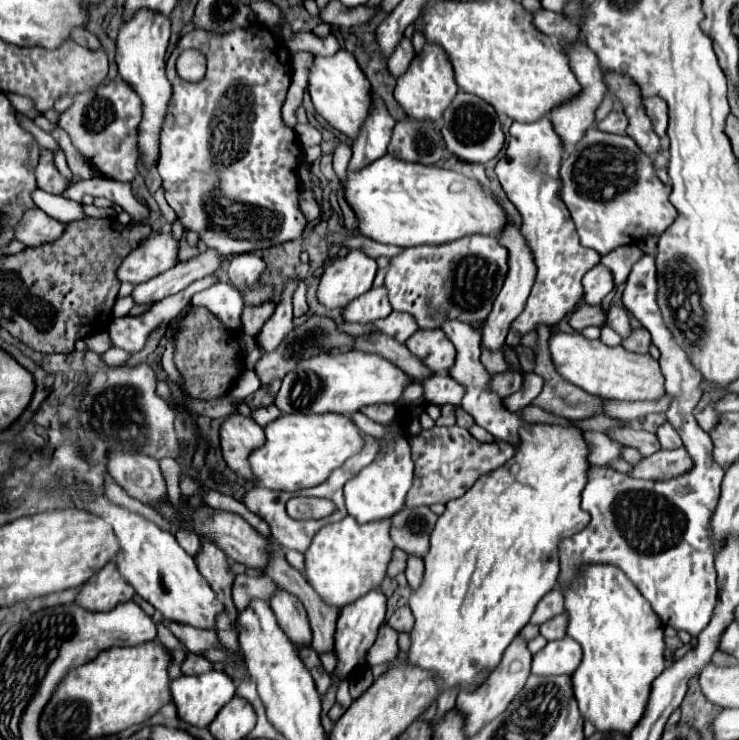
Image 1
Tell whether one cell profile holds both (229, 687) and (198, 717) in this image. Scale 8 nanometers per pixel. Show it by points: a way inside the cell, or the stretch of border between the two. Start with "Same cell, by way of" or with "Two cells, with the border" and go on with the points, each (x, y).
Same cell, by way of (209, 703), (202, 717)

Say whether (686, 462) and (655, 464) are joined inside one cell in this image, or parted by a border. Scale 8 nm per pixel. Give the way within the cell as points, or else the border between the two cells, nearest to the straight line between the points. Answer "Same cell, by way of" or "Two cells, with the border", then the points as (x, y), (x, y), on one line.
Same cell, by way of (677, 470)

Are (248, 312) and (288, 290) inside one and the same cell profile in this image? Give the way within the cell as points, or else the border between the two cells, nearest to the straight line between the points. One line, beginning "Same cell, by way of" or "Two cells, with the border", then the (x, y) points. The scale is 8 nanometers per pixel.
Two cells, with the border (255, 337), (260, 332), (264, 324), (268, 321), (268, 319), (272, 317), (274, 311), (276, 310), (276, 307), (278, 306), (277, 304)

